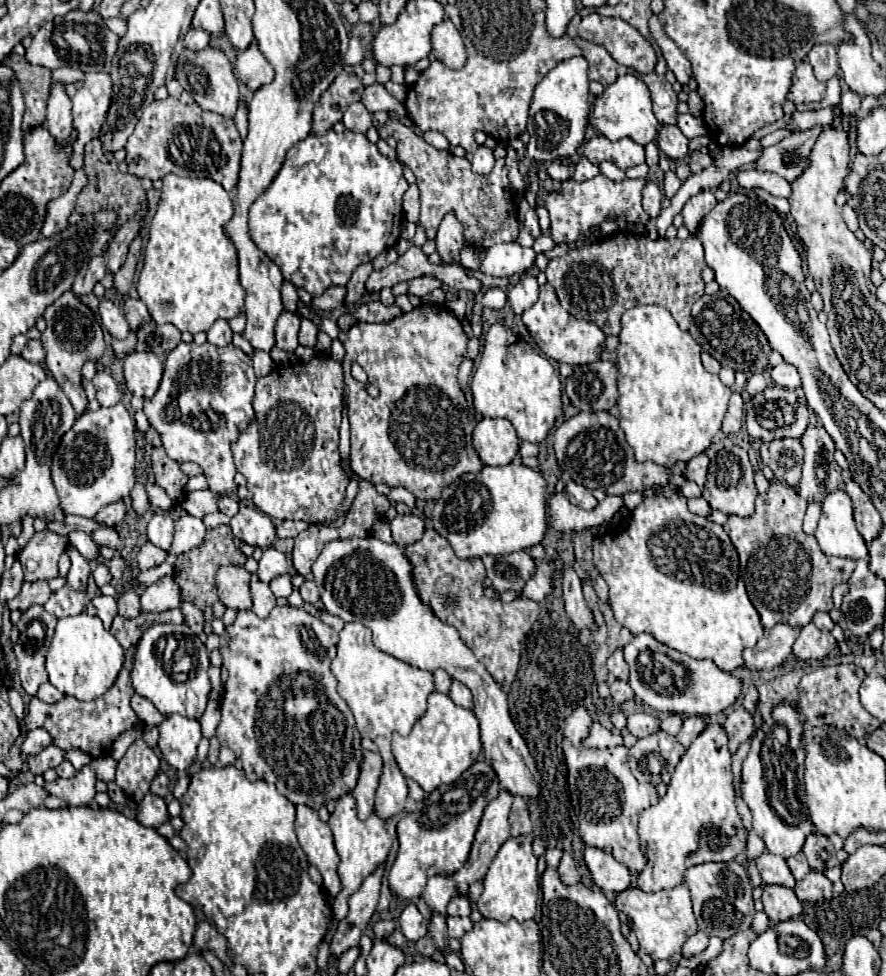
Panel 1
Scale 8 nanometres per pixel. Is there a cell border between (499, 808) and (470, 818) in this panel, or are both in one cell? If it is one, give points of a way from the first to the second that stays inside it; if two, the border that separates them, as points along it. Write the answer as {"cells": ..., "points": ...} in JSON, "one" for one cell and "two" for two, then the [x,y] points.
{"cells":"two","points":[[453,874],[462,869],[466,864],[470,856],[472,843],[474,843],[476,831],[482,820],[482,815],[486,807],[498,797],[501,789]]}

